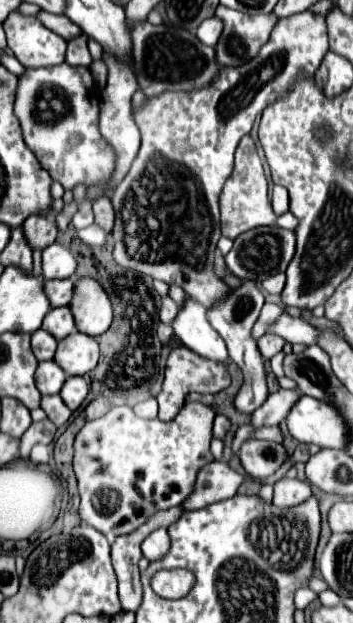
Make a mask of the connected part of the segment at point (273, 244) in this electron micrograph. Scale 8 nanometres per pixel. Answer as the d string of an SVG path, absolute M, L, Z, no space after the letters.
M263 226L251 232L245 232L243 236L237 236L231 252L225 256L225 262L227 262L227 268L237 278L263 282L273 274L285 272L293 254L295 254L295 234L291 230L283 230L279 226Z

